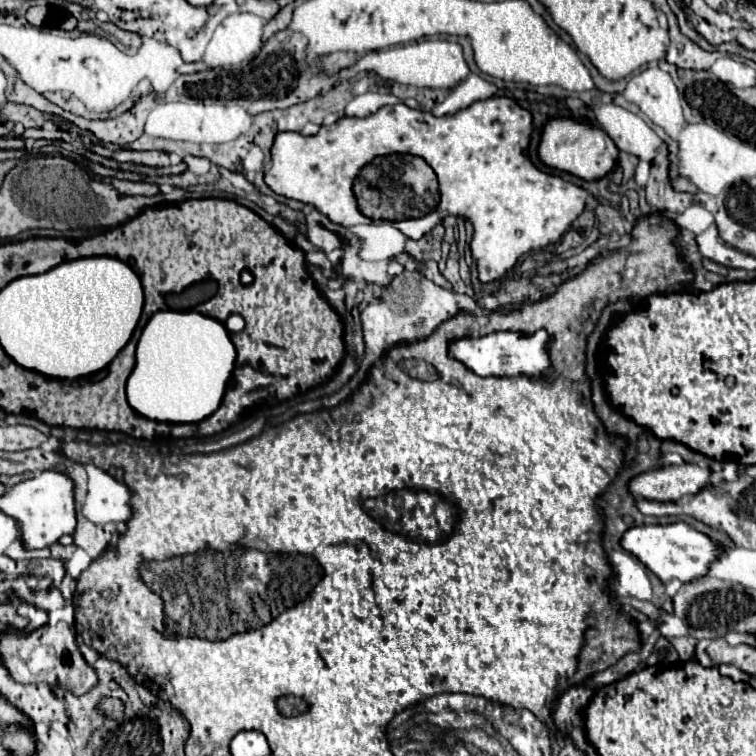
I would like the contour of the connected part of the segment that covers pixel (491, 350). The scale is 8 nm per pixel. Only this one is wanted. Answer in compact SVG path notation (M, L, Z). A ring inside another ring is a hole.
M501 331L501 333L489 333L479 339L461 337L449 341L449 357L461 361L467 369L473 373L487 377L487 375L499 375L499 377L515 377L515 375L529 375L539 377L549 369L549 355L547 355L547 343L549 335L547 331L537 331L531 337L523 337L521 333Z

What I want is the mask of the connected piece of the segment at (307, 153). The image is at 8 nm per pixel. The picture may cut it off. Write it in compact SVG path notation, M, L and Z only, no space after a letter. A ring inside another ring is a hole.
M491 97L491 99L475 101L467 109L461 109L453 115L445 115L441 119L433 117L429 111L409 109L407 105L397 103L397 105L381 107L377 113L369 117L361 117L361 119L341 117L333 125L321 125L319 133L311 137L305 137L301 133L277 133L271 147L271 169L265 173L265 183L277 195L309 203L319 213L329 217L333 223L351 227L357 223L369 223L369 219L357 211L357 203L351 191L357 171L379 155L409 153L409 155L421 157L431 165L431 169L439 177L441 201L437 209L431 211L429 215L418 219L397 221L395 227L409 239L417 241L423 235L427 235L431 227L439 223L445 215L467 217L475 229L469 244L471 255L477 263L479 281L487 285L487 283L501 281L509 271L513 271L521 255L533 249L545 247L549 243L555 243L557 237L561 237L565 229L583 213L585 201L589 197L585 189L561 177L543 173L529 163L523 151L529 143L531 131L533 131L531 113L507 97Z

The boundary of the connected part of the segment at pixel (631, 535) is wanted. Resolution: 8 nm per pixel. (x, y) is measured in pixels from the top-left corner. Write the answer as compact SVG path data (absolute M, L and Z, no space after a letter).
M671 523L671 525L635 525L629 527L621 537L621 547L635 555L647 569L651 569L661 581L679 579L683 583L699 579L707 573L709 563L715 559L717 549L715 543L689 527L687 523Z

